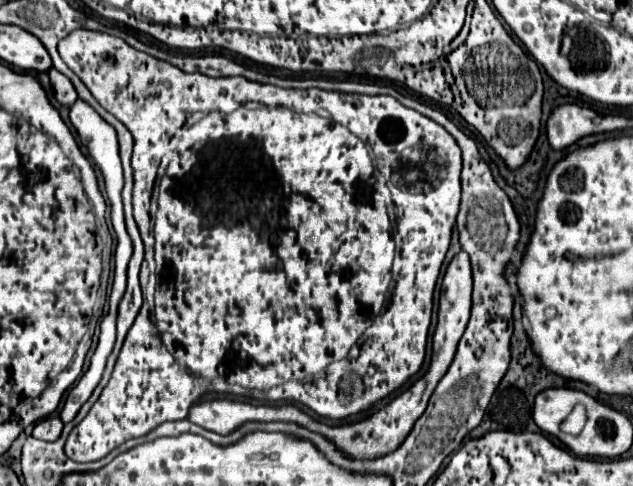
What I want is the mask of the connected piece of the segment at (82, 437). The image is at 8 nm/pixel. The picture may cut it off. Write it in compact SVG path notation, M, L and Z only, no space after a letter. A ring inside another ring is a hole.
M80 28L80 30L76 30L76 32L70 32L70 34L68 34L68 36L66 36L66 38L62 38L62 40L60 40L60 44L58 44L58 54L60 54L60 58L62 58L62 60L64 60L64 62L66 62L66 66L68 66L68 68L70 68L70 70L72 70L72 72L74 72L74 74L76 74L76 76L78 76L78 78L80 78L80 80L82 80L82 82L84 82L84 84L86 84L86 88L88 88L88 90L90 90L90 92L92 92L92 96L94 96L94 98L96 98L96 100L98 100L98 102L100 102L100 106L102 106L102 108L104 108L104 110L108 110L108 112L110 112L110 114L112 114L112 116L116 116L116 118L118 118L118 120L120 120L120 122L122 122L122 124L124 124L124 126L126 126L126 128L128 128L128 130L130 130L130 134L132 134L132 138L133 138L133 140L134 140L134 146L133 146L133 151L132 151L132 168L134 168L134 172L140 172L140 180L158 180L158 170L160 170L160 164L164 164L164 166L168 166L168 168L166 168L166 176L164 176L164 178L162 178L162 180L160 180L160 198L158 198L158 196L156 196L156 192L134 192L134 200L150 200L150 204L152 204L152 206L156 206L156 210L154 210L154 212L144 212L144 208L134 208L134 216L140 216L140 220L136 220L136 222L138 222L138 226L140 226L140 234L142 234L142 240L146 240L146 242L150 242L150 244L152 244L152 242L154 242L154 236L156 236L156 272L158 272L158 280L160 280L160 284L158 284L158 286L156 286L156 306L148 306L148 304L146 304L146 301L145 301L145 302L144 302L144 304L143 304L143 305L142 305L142 307L141 307L141 309L140 309L140 311L139 311L139 313L138 313L138 315L137 315L137 317L136 317L136 319L135 319L135 321L134 321L134 324L133 324L133 325L132 325L132 327L131 327L131 328L130 328L130 332L128 332L128 336L126 336L126 340L124 340L124 346L122 346L122 350L120 350L120 356L118 356L118 360L116 360L116 366L114 366L114 374L112 374L112 382L108 382L108 386L106 386L106 388L104 388L104 390L102 390L102 394L100 394L100 398L98 398L98 400L96 400L96 404L94 404L94 406L92 406L92 410L90 410L90 412L88 412L88 416L86 416L86 418L84 418L84 420L82 420L82 422L80 422L80 424L78 424L78 426L74 426L74 430L72 430L72 432L70 432L70 436L68 436L68 440L66 440L66 448L64 448L64 450L66 450L66 456L68 456L68 458L72 458L72 460L76 460L76 462L94 462L94 460L100 460L100 458L104 458L104 456L106 456L106 454L108 454L108 452L110 452L110 450L114 450L114 448L116 448L116 446L120 446L120 444L122 444L122 442L126 442L126 440L130 440L130 438L138 438L138 436L144 436L144 434L148 434L148 432L150 432L150 430L152 430L152 428L156 428L156 426L158 426L158 424L162 424L162 422L166 422L166 420L182 420L182 418L186 418L186 416L188 416L188 410L190 410L190 406L192 406L192 404L194 404L194 402L198 402L198 400L200 400L200 394L206 394L206 392L226 392L226 388L230 388L230 386L234 386L234 380L232 380L232 382L226 382L226 380L224 380L224 378L216 378L216 376L226 376L226 378L228 378L228 372L234 372L234 370L236 370L236 368L240 368L240 382L242 382L242 386L244 386L244 388L256 388L256 390L266 390L266 392L264 392L264 396L270 396L270 400L274 400L274 402L276 402L276 400L290 400L290 396L292 396L292 400L294 400L294 396L296 396L296 402L300 402L300 404L306 404L306 406L308 406L308 408L312 408L312 410L314 410L314 412L316 412L316 414L320 414L320 416L328 416L328 418L346 418L346 416L352 416L352 414L358 414L358 412L362 412L362 410L368 410L368 408L370 408L370 406L372 406L372 404L374 404L374 402L378 402L378 400L382 400L382 398L386 398L386 396L388 396L388 394L390 394L390 392L392 392L392 390L396 390L396 388L400 388L400 386L402 386L402 384L404 384L404 382L406 382L406 380L408 380L408 378L412 378L412 376L414 376L414 374L416 374L416 372L418 372L418 370L420 370L420 366L422 366L422 362L424 362L424 354L426 354L426 338L428 338L428 326L430 326L430 318L432 318L432 294L434 294L434 286L436 286L436 282L437 282L437 280L438 280L438 276L439 276L439 274L440 274L440 268L441 268L441 266L442 266L442 262L444 262L444 256L446 256L446 250L448 250L448 248L449 248L449 245L450 245L450 236L452 236L452 226L454 226L454 222L456 222L456 214L458 214L458 206L460 206L460 199L461 199L461 191L462 191L462 190L461 190L461 184L460 184L460 174L461 174L461 169L462 169L462 154L461 154L461 150L460 150L460 147L459 147L459 146L458 146L458 144L457 144L457 142L456 142L456 141L455 141L455 139L454 139L454 138L453 138L453 136L452 136L452 135L451 135L451 134L450 134L450 133L449 133L449 132L447 132L447 131L446 131L446 130L445 130L445 129L444 129L444 128L443 128L443 127L442 127L442 126L438 126L438 124L436 124L436 122L432 122L432 120L430 120L430 118L426 118L426 116L422 116L422 114L418 114L418 112L414 112L414 110L410 110L410 108L404 108L404 106L402 106L402 104L400 104L400 102L398 102L398 100L394 100L394 98L392 98L392 96L368 96L368 94L344 94L344 96L342 96L342 98L344 98L344 114L342 114L342 116L340 116L340 122L334 122L334 118L332 118L332 116L330 116L330 118L322 118L322 116L318 116L318 114L314 114L314 112L308 112L308 114L306 114L306 112L302 112L302 100L306 100L306 104L312 104L312 98L318 98L318 96L324 96L324 94L326 94L326 92L324 92L324 90L314 90L314 92L306 92L306 90L286 90L286 88L278 88L278 86L270 86L270 84L264 84L264 86L262 86L262 84L258 84L258 82L250 82L250 80L244 80L244 78L242 78L242 76L234 76L234 78L210 78L210 76L200 76L200 72L196 72L196 74L186 74L186 72L182 72L182 70L180 70L180 68L176 68L176 66L172 66L172 64L168 64L168 62L162 62L162 60L158 60L158 58L154 58L154 56L150 56L150 54L144 54L144 52L140 52L140 50L136 50L136 48L132 48L132 46L128 46L128 44L126 44L126 42L124 42L124 40L122 40L122 38L118 38L118 36L110 36L110 34L104 34L104 32L94 32L94 30L84 30L84 28ZM368 146L370 146L370 150L372 150L372 156L376 156L376 160L384 160L384 156L390 156L390 160L396 160L396 168L384 168L384 178L386 178L386 184L394 184L394 188L396 188L396 194L398 194L398 196L396 196L396 200L394 200L394 212L396 212L396 238L398 238L398 240L395 240L395 241L396 241L396 248L397 248L397 249L396 249L396 250L395 250L395 256L396 256L396 257L395 257L395 258L394 258L394 242L392 242L392 226L390 226L390 220L388 220L388 214L386 214L386 206L384 206L384 200L382 200L382 198L380 198L380 196L378 196L378 190L376 190L376 180L378 180L378 170L376 170L376 168L374 168L374 166L372 166L372 160L370 160L370 156L368 156ZM404 150L416 150L416 152L414 152L414 154L418 154L418 162L416 162L416 164L412 164L412 162L408 162L408 160L406 160L406 158L402 158L402 154L404 154ZM398 186L408 186L408 188L424 188L424 186L426 186L426 188L436 188L436 190L438 190L438 192L434 192L434 190L432 190L432 192L424 192L424 204L416 204L416 200L406 200L406 202L404 202L404 204L402 204L402 200L404 200L404 198L408 198L408 196L406 196L406 194L404 194L404 192L402 192L402 190L400 190L400 188L398 188ZM395 274L398 274L398 275L399 275L399 276L398 276L398 280L395 280L395 279L393 279L393 285L394 285L394 288L392 288L392 300L386 300L386 298L388 298L388 286L390 286L390 280L392 280L392 275L393 275L393 276L394 276L394 275L395 275ZM362 332L364 332L364 340L368 340L368 350L366 350L366 348L360 348L360 352L362 352L362 350L364 350L364 354L360 354L360 356L356 356L356 358L354 358L354 360L350 360L350 364L348 364L348 372L346 372L346 370L344 370L344 372L342 372L342 374L330 374L330 372L328 372L328 378L322 378L322 376L324 376L324 368L328 368L328 364L332 364L332 362L336 362L336 360L346 360L346 358L348 358L348 352L350 352L350 348L352 348L352 344L356 344L356 342L358 342L358 340L360 340L360 336L362 336Z

